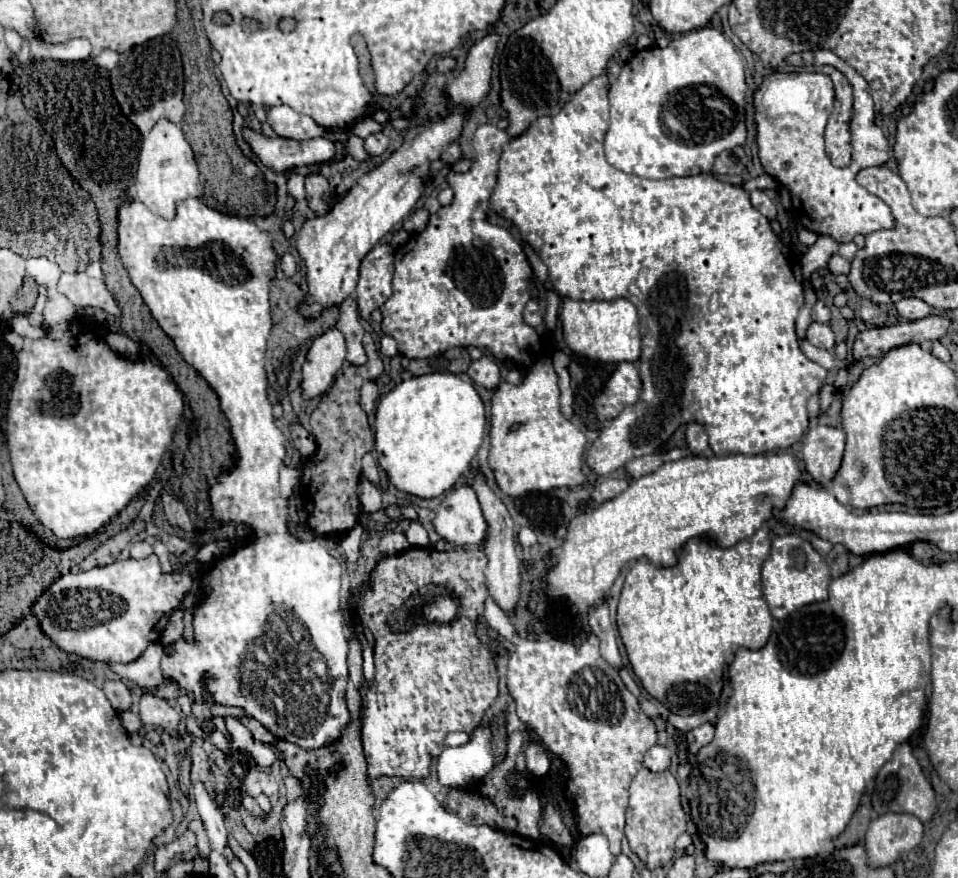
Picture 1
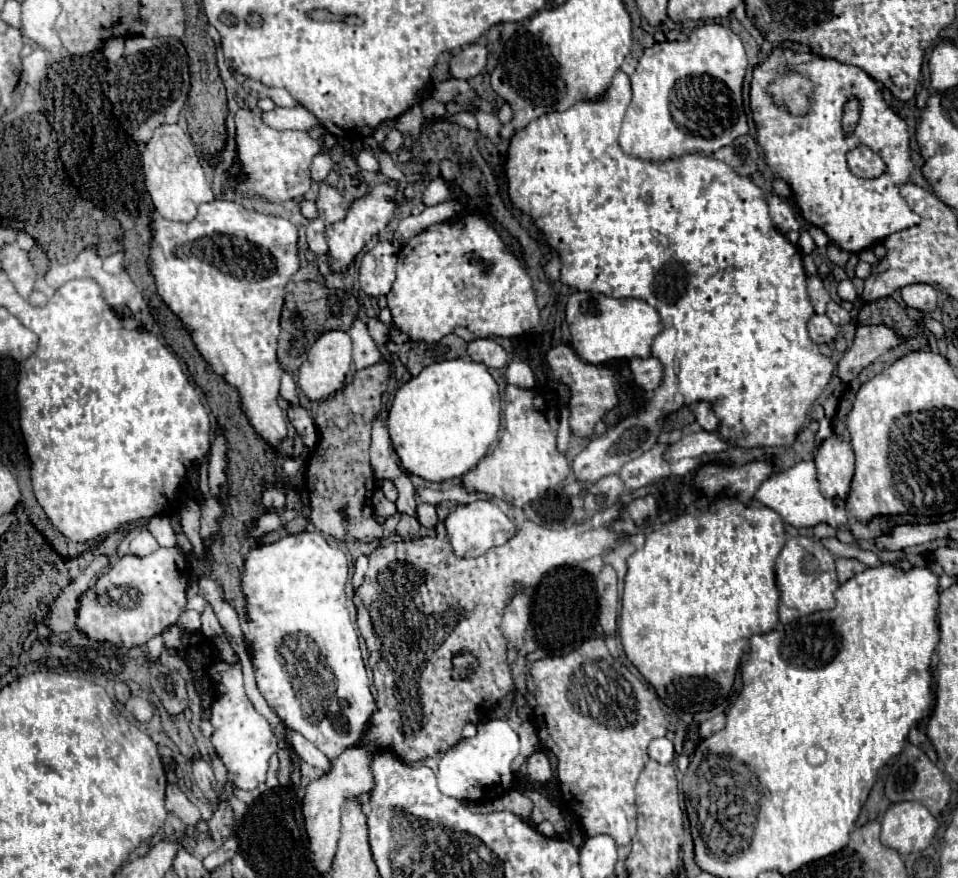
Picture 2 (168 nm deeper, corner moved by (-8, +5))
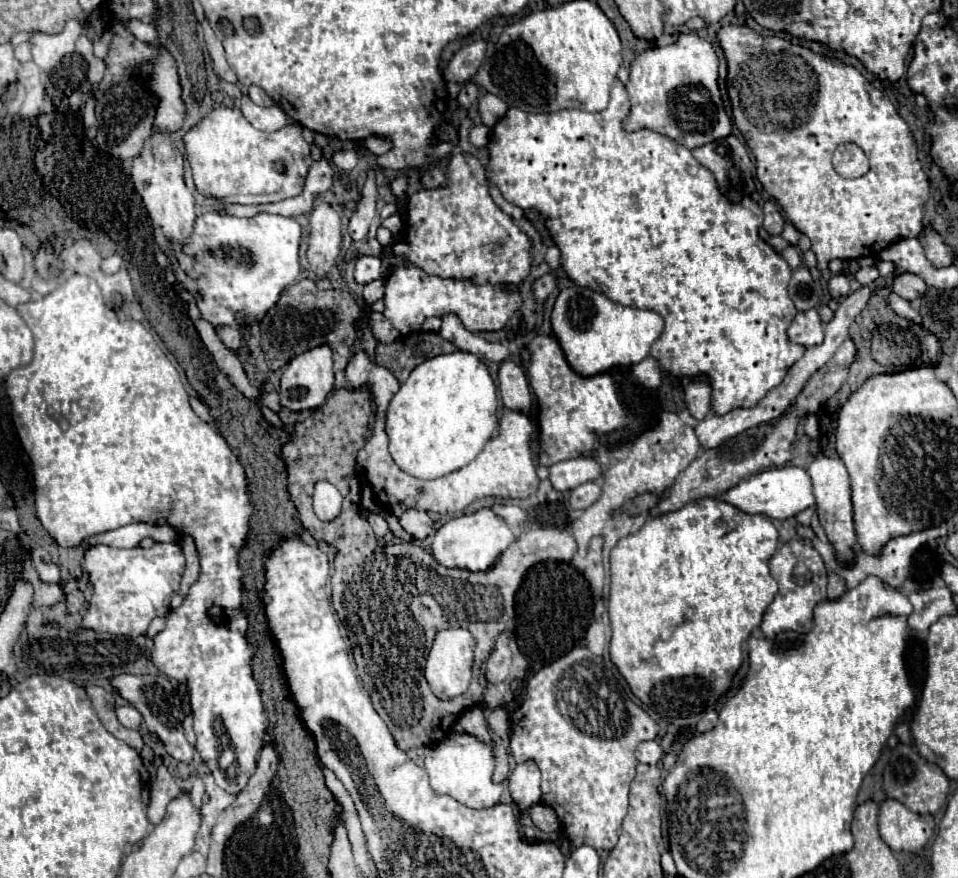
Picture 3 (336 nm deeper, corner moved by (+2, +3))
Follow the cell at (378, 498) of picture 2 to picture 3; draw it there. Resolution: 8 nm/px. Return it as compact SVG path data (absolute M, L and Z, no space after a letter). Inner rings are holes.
M369 515L369 523L371 523L373 533L375 533L377 539L383 539L383 537L387 535L389 527L387 527L387 521L385 521L383 517L379 517L379 515Z

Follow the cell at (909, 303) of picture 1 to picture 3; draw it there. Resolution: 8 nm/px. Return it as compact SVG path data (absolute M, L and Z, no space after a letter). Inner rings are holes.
M909 271L899 273L899 275L895 275L895 279L893 279L893 291L895 291L897 295L901 295L903 299L907 299L907 301L913 301L913 299L921 297L921 295L925 293L925 289L927 289L925 281L923 281L919 275L909 273Z

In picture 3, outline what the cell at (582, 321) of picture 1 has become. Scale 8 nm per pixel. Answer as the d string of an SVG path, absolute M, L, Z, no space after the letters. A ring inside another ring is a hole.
M573 285L559 293L551 313L551 325L569 365L579 375L591 377L611 367L627 367L643 361L663 333L665 321L655 311L625 307L589 287Z

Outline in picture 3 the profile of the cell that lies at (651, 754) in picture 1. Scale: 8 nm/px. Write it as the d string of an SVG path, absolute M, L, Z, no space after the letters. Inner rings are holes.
M645 741L645 743L639 743L637 745L637 751L635 751L635 757L639 763L647 763L647 765L657 765L663 757L663 749L657 741Z

